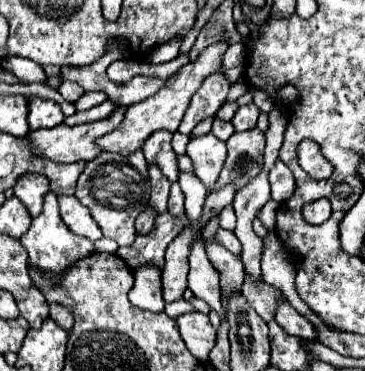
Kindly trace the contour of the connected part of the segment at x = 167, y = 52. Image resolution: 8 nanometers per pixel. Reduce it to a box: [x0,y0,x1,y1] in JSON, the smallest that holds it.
[149,36,183,64]

